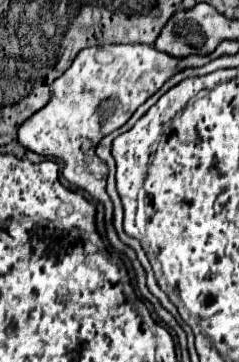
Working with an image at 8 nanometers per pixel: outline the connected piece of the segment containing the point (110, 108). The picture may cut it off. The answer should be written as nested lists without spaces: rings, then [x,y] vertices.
[[[147,43],[85,47],[77,53],[71,67],[55,81],[55,89],[51,89],[47,105],[17,125],[17,141],[29,151],[63,159],[63,175],[69,183],[87,191],[95,201],[103,205],[107,201],[107,205],[111,205],[109,195],[105,193],[107,169],[95,155],[97,143],[101,137],[119,129],[173,73],[185,67],[205,65],[201,61],[207,59],[211,57],[171,57]]]

